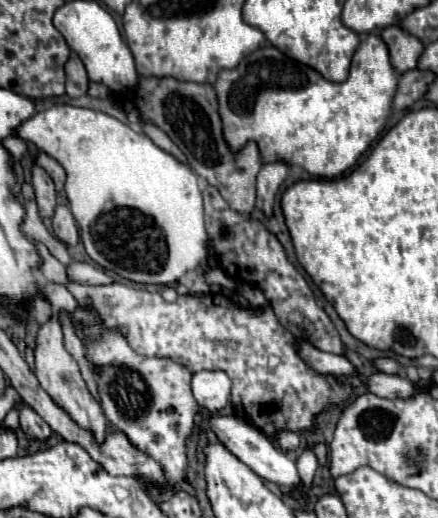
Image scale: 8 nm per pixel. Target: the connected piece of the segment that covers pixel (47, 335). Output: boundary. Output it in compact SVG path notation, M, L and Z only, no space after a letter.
M51 315L49 321L45 325L41 325L39 331L37 331L37 343L35 343L35 375L37 375L39 383L41 383L41 387L53 397L53 401L59 407L63 407L81 427L91 429L95 433L97 441L103 441L105 431L107 431L107 421L105 421L103 409L97 403L97 399L89 393L89 389L87 389L87 385L85 385L85 381L81 377L81 371L79 371L77 361L65 349L61 325L59 325L59 319L55 315Z

